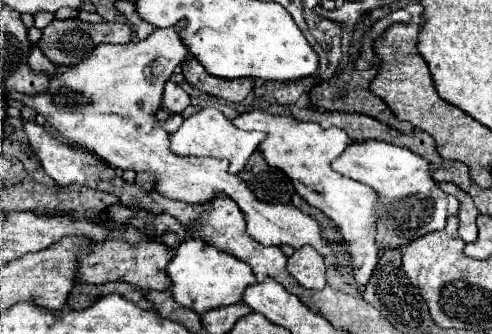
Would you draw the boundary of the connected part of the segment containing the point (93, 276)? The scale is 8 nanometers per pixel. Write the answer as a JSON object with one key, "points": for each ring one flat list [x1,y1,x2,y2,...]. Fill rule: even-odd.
{"points":[[106,240,96,242,90,246,90,254,80,256,76,260,76,282,86,284,104,284,104,282,128,282,142,292,148,290,166,290,170,288,168,276,164,274,164,266,170,262,174,250,160,246,160,242,138,242,134,246,126,244,124,240]]}

